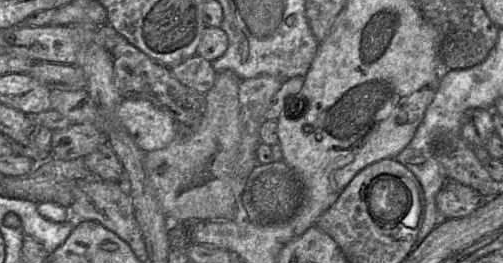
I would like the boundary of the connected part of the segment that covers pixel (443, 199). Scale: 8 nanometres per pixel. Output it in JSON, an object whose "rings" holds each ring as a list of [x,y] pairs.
{"rings":[[[447,180],[436,196],[436,206],[444,219],[457,219],[471,214],[482,199],[473,188]]]}

